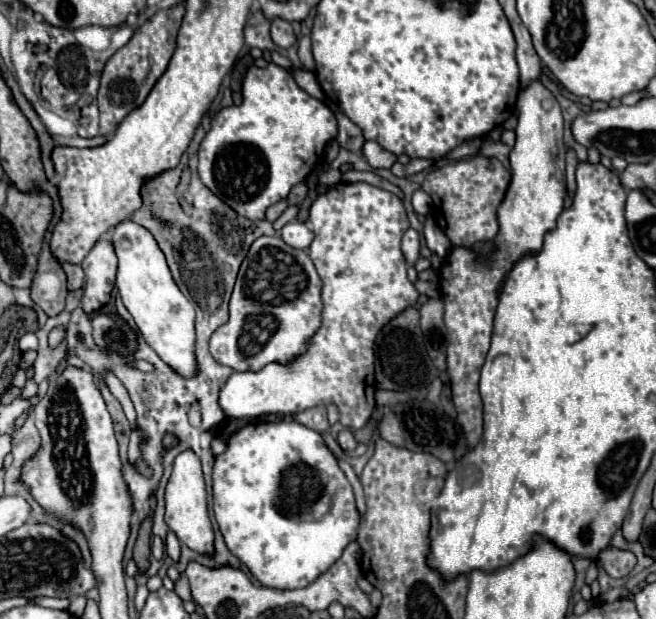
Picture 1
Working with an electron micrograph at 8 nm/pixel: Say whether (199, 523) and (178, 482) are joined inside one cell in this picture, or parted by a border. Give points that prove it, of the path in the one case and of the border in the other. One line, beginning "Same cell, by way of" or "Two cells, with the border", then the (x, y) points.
Same cell, by way of (191, 503)

